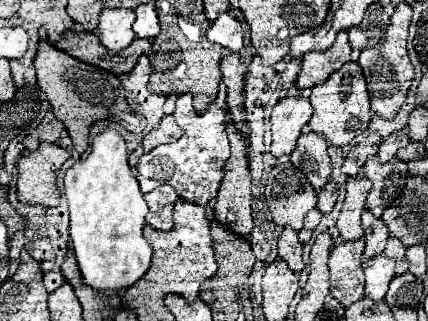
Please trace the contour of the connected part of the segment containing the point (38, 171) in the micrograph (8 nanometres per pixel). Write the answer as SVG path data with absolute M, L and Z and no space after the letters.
M42 143L38 151L20 157L18 161L20 203L58 207L60 191L56 185L56 175L68 157L70 153L66 153L66 149L54 143Z

